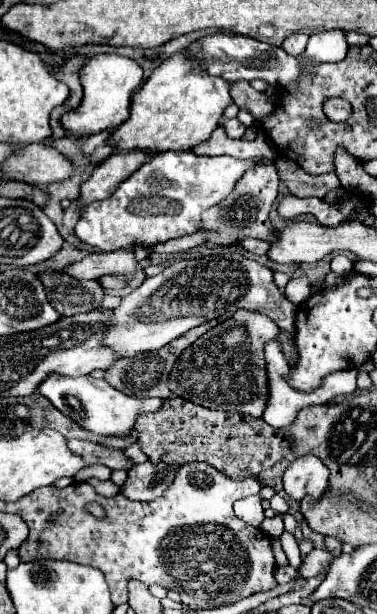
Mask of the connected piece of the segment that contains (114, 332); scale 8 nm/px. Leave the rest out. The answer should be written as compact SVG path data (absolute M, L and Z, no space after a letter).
M237 252L177 260L161 274L147 278L139 288L127 294L117 308L111 310L103 346L115 350L121 358L135 352L159 350L187 330L227 312L237 312L239 308L265 314L279 326L279 330L295 334L297 306L293 310L293 304L283 298L273 282L273 272L267 266L259 266L255 260Z

